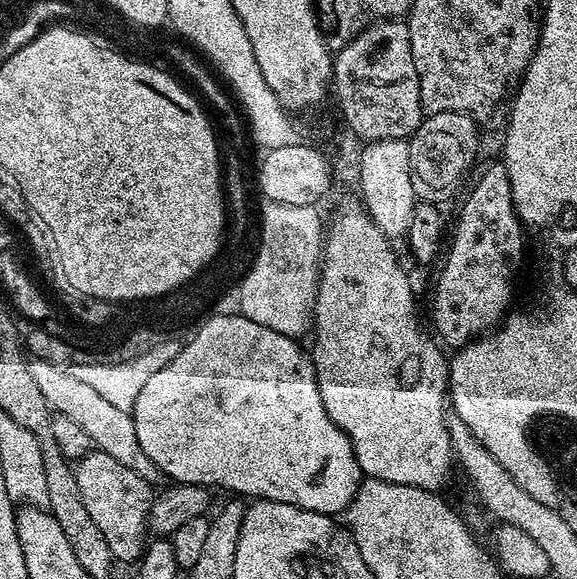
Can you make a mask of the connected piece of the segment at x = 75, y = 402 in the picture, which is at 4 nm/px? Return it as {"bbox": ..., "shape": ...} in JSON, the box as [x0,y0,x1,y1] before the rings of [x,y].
{"bbox":[29,359,165,486],"shape":[[[32,359],[29,363],[29,374],[33,374],[33,382],[37,382],[37,387],[52,413],[77,422],[77,426],[81,426],[81,430],[89,434],[92,445],[98,451],[109,454],[109,458],[117,458],[117,462],[121,462],[125,470],[133,470],[133,474],[137,474],[152,486],[162,485],[165,480],[163,473],[159,471],[153,458],[145,454],[141,442],[137,440],[134,415],[121,410],[118,406],[112,406],[106,398],[101,398],[101,394],[96,394],[85,382],[73,378],[73,374],[66,367],[62,368],[59,364],[51,363],[50,359]]]}

